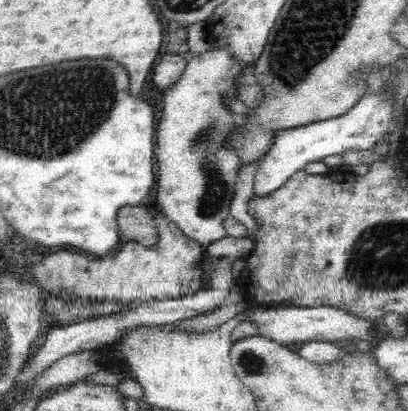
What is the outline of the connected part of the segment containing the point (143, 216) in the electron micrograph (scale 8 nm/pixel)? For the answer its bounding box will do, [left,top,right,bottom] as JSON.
[116,205,158,247]

